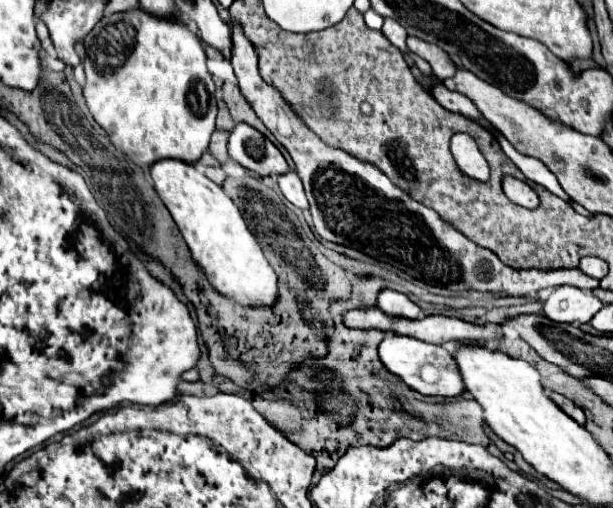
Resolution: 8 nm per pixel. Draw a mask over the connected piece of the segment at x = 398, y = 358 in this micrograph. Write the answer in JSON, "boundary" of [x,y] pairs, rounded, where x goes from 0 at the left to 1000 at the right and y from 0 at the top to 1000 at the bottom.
{"boundary":[[[631,659],[618,679],[618,707],[638,734],[654,742],[667,762],[674,762],[690,778],[746,781],[759,770],[746,715],[739,711],[739,703],[726,683],[690,675],[684,667],[661,663],[661,659]]]}

